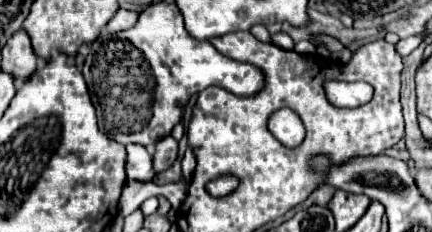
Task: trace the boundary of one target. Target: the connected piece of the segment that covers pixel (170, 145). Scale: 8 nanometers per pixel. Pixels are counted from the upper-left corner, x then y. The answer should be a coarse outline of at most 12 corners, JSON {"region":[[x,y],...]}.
{"region":[[164,137],[154,147],[154,173],[178,157],[178,141]]}

